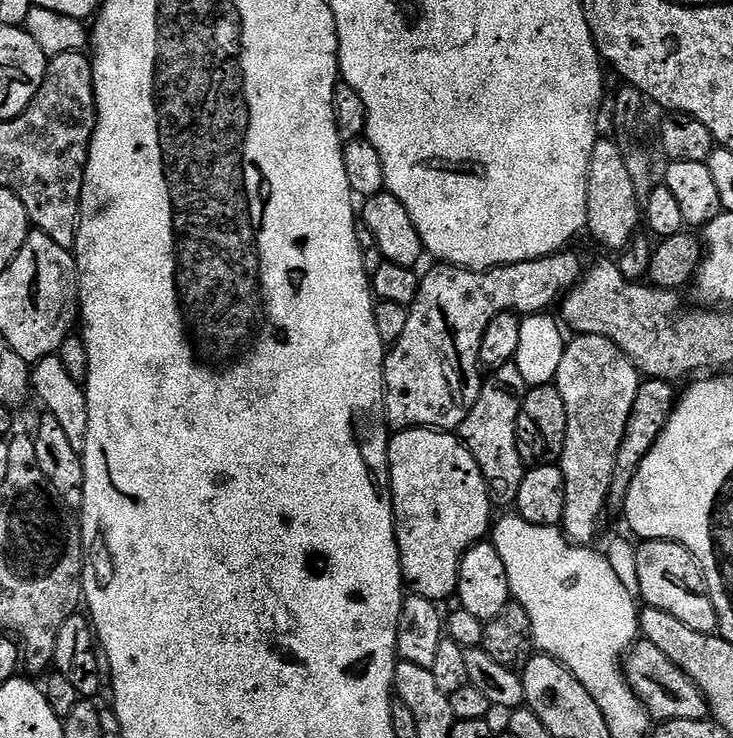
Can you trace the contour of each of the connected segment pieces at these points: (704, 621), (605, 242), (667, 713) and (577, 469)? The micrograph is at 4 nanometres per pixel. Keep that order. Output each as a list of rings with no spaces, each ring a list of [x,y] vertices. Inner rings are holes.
[[[646,540],[636,549],[638,586],[640,587],[639,599],[649,608],[666,610],[666,614],[674,614],[678,622],[683,622],[685,626],[690,626],[690,630],[699,632],[717,631],[716,611],[712,596],[708,592],[708,587],[704,581],[704,574],[700,570],[700,563],[682,545],[675,544],[673,540]]]
[[[597,139],[594,150],[591,151],[590,166],[587,167],[587,222],[588,234],[602,246],[610,250],[624,250],[629,245],[629,241],[637,235],[640,222],[642,224],[642,202],[636,197],[634,182],[631,181],[629,171],[626,170],[626,158],[624,149],[613,139]]]
[[[637,639],[623,661],[623,673],[629,688],[644,704],[653,721],[709,719],[708,703],[699,686],[685,672],[678,670],[678,666],[674,666],[674,662],[654,646],[654,642]]]
[[[573,335],[564,345],[562,366],[558,366],[555,386],[566,402],[566,446],[562,450],[558,467],[566,482],[566,510],[562,531],[574,544],[588,546],[593,543],[600,519],[608,508],[610,482],[614,478],[614,458],[618,458],[618,446],[622,446],[622,434],[626,434],[626,422],[630,422],[630,410],[634,410],[634,394],[642,377],[636,367],[610,342],[601,336]]]

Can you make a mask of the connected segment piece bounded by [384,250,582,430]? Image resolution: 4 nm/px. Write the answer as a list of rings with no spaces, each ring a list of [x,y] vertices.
[[[561,250],[551,256],[535,260],[523,260],[517,264],[504,264],[500,268],[477,270],[457,268],[443,262],[420,276],[418,294],[408,308],[406,331],[396,344],[387,349],[384,357],[384,415],[389,429],[435,428],[459,429],[461,422],[470,414],[474,402],[478,402],[482,383],[480,347],[482,334],[490,326],[490,318],[503,312],[514,312],[521,317],[544,314],[569,292],[582,275],[580,260],[572,250]]]

